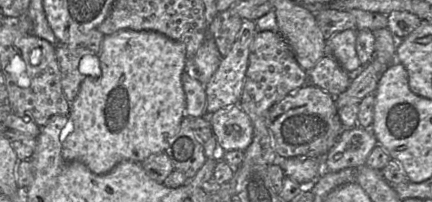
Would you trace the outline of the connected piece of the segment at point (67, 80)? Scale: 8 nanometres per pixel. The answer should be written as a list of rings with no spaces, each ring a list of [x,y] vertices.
[[[58,44],[56,57],[60,69],[60,80],[64,95],[69,103],[77,97],[81,83],[87,76],[79,71],[79,63],[84,56],[97,56],[86,46]]]

